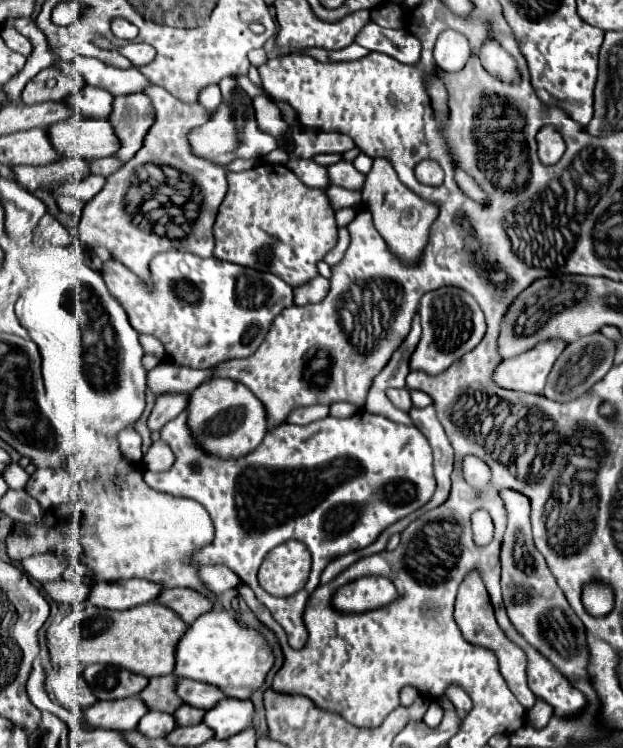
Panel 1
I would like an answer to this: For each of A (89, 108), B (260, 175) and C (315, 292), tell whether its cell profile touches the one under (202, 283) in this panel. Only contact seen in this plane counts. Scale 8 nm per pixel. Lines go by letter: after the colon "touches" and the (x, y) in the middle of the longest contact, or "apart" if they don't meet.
A: apart
B: touches (254, 268)
C: touches (293, 295)

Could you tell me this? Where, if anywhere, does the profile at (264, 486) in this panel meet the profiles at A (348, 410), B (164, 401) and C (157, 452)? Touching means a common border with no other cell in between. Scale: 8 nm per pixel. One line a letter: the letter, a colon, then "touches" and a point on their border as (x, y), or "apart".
A: touches (345, 418)
B: touches (171, 420)
C: touches (173, 458)

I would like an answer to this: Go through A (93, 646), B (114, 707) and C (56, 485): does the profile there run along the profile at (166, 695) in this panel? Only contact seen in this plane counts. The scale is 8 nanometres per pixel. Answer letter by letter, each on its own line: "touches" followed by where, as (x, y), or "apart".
A: touches (159, 675)
B: touches (143, 702)
C: apart

